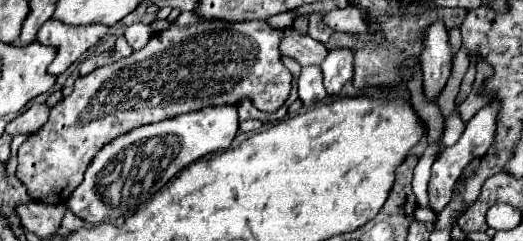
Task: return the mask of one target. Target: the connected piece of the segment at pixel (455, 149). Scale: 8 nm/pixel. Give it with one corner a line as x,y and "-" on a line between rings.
491,103
485,105
485,107
467,123
461,139
459,139
453,147
447,147
447,149
443,149
443,151
437,155
437,159
435,159
435,163
433,163
433,167
431,167
431,181
429,181
429,199
431,199
431,207
433,207
437,213
443,209
443,205
447,205
447,203
451,201
453,185
455,185
455,181
461,177
463,169
465,169
473,159
483,157
483,153
489,149
491,141
495,139
495,113
497,113
495,105
491,105

